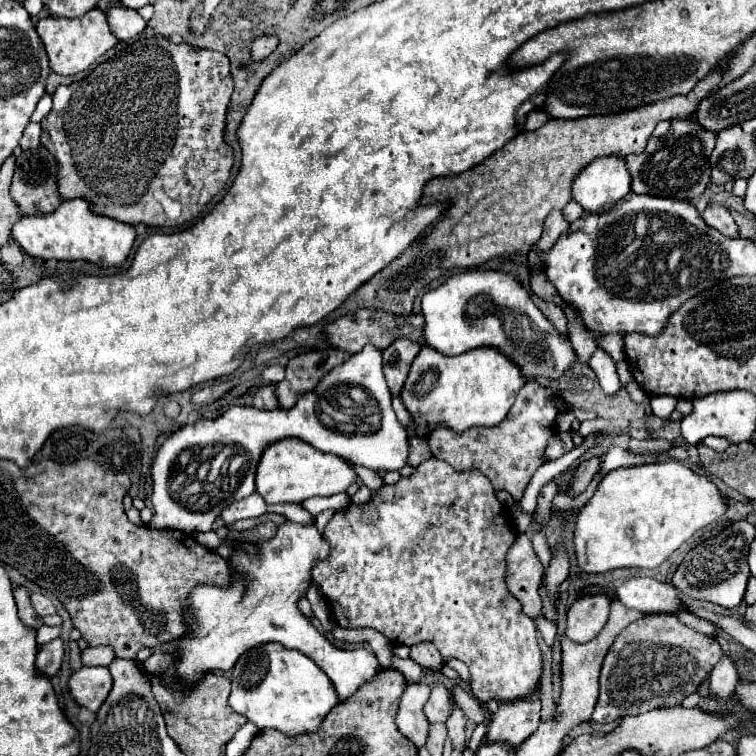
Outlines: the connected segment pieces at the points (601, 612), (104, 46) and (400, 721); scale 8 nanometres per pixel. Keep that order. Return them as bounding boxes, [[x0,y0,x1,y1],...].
[[567,594,609,642],[37,8,119,76],[397,682,431,748]]

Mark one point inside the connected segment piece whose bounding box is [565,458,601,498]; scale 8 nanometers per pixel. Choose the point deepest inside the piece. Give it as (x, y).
(584, 473)

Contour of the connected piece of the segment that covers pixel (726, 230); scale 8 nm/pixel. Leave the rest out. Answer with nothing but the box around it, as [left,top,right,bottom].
[701,204,737,238]

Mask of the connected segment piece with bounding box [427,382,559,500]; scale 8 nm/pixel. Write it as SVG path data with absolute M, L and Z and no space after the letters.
M527 382L519 390L515 404L501 424L493 428L469 428L461 436L453 434L451 430L437 428L427 438L431 452L435 458L447 462L459 472L471 468L481 470L497 490L505 490L515 500L521 500L531 476L543 464L543 454L549 438L555 434L555 418L559 410L553 404L553 396L553 390L543 388L537 382Z

